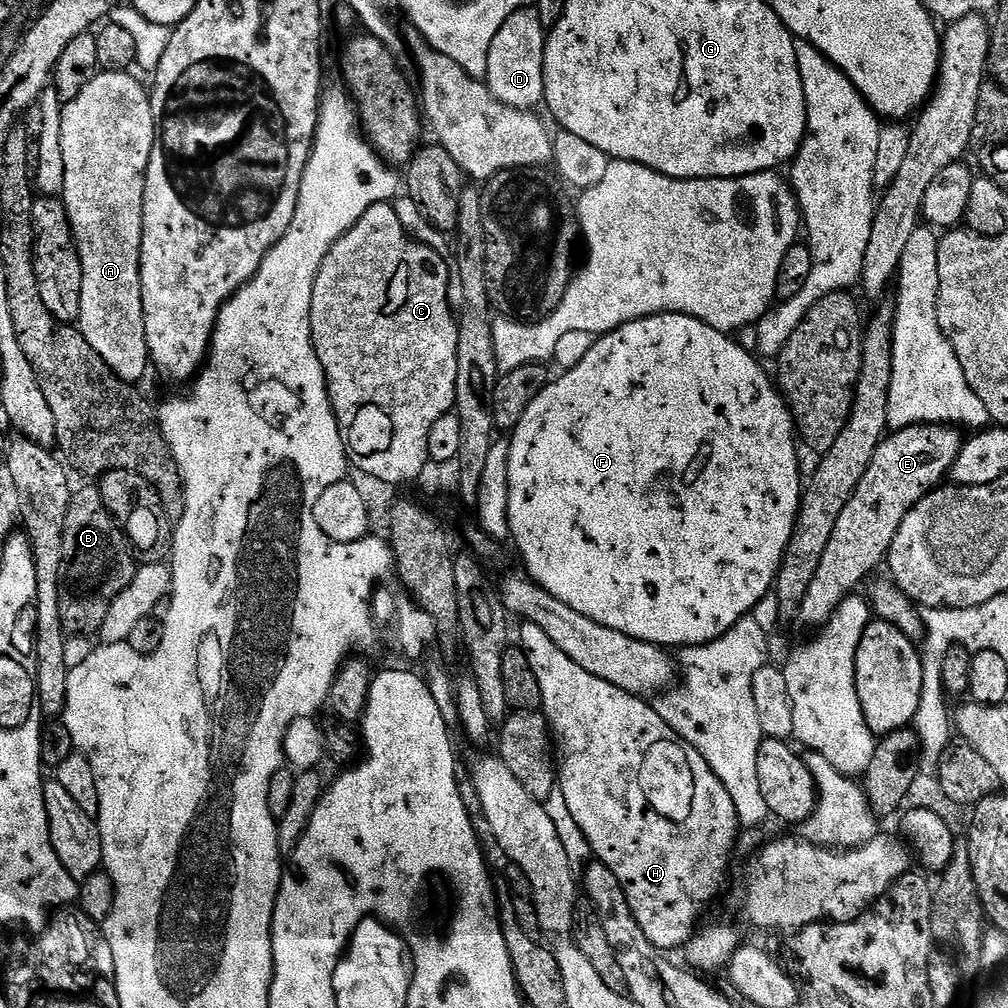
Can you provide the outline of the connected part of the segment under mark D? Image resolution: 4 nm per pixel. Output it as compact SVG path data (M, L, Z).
M535 7L518 9L510 14L510 18L506 18L502 30L494 34L494 42L490 42L488 51L486 83L498 102L525 110L536 110L544 104L545 43L546 26Z

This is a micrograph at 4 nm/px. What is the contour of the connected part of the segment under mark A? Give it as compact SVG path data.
M101 70L96 73L94 82L78 94L78 98L67 101L61 107L62 114L62 162L66 162L66 182L62 199L64 209L68 211L68 220L72 223L72 237L76 239L76 249L82 262L82 302L80 303L80 319L78 327L80 333L98 350L102 362L110 366L110 370L119 380L125 380L127 384L136 386L140 379L150 369L150 357L148 355L148 343L146 342L146 330L144 329L144 311L142 310L142 290L140 289L140 243L144 233L144 187L146 186L146 174L152 148L156 145L158 131L158 117L156 109L152 106L152 98L149 89L144 89L138 81L132 77L133 73L128 70Z

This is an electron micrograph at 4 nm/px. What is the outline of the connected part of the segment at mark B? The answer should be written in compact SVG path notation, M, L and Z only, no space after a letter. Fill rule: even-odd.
M99 487L76 488L68 512L63 515L64 545L60 559L60 621L68 634L92 634L106 622L110 602L130 586L138 567L120 525L112 519L102 502Z

